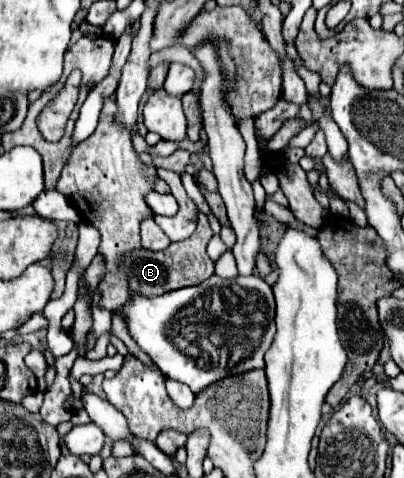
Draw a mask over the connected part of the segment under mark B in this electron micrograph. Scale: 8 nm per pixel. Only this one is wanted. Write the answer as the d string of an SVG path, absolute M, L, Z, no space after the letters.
M200 213L198 227L188 239L170 243L170 247L162 251L144 251L144 247L140 247L138 251L130 251L130 255L122 255L118 269L128 275L128 289L138 291L138 295L146 297L158 297L174 289L198 285L214 273L214 261L206 255L206 245L212 239L212 235L214 233L208 225L208 217Z

